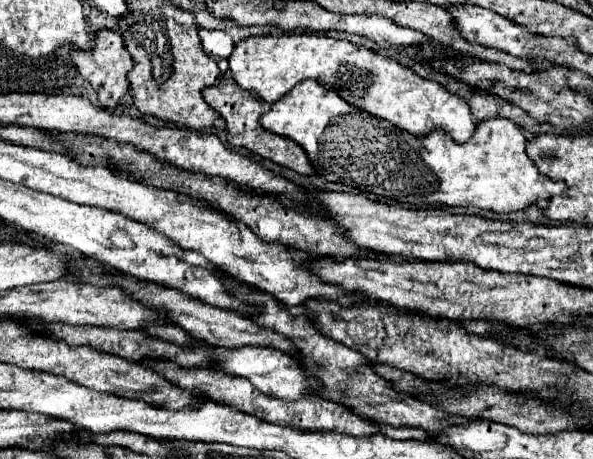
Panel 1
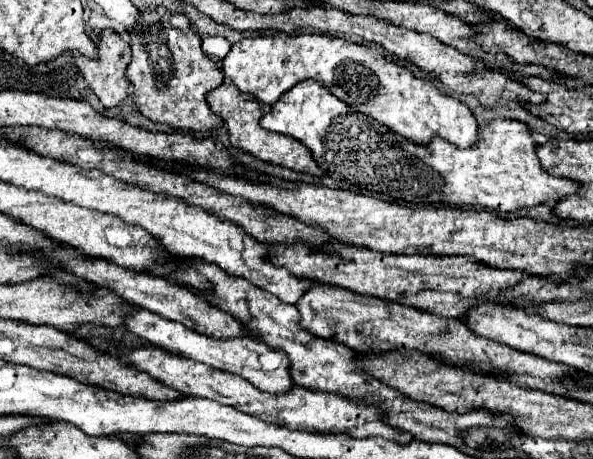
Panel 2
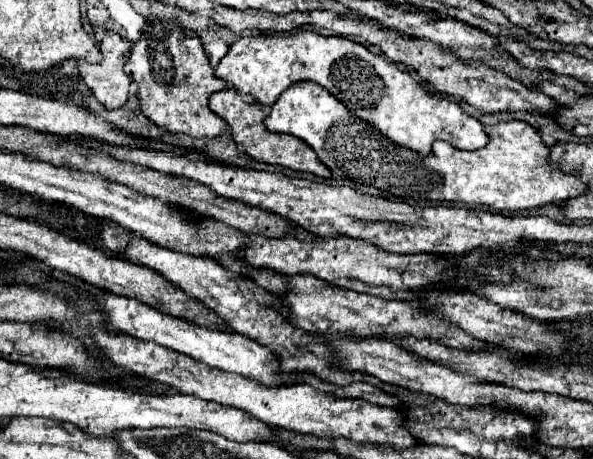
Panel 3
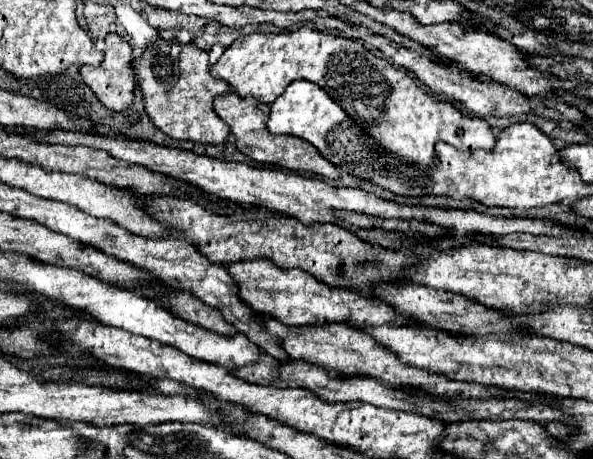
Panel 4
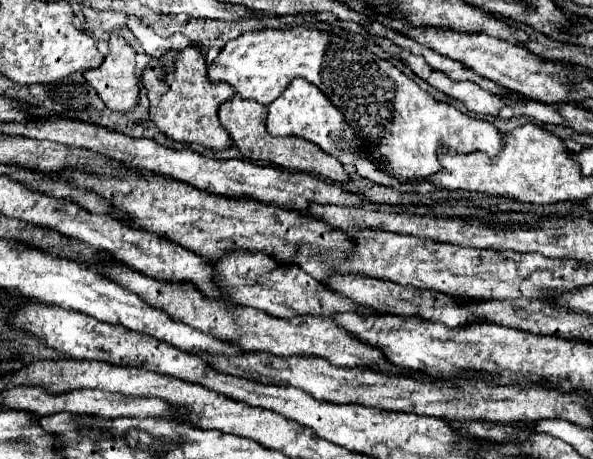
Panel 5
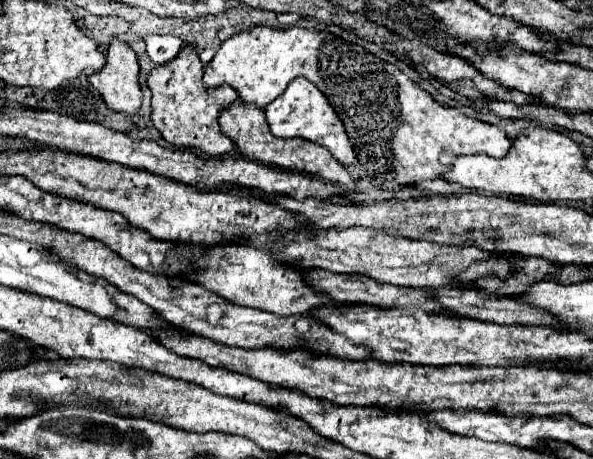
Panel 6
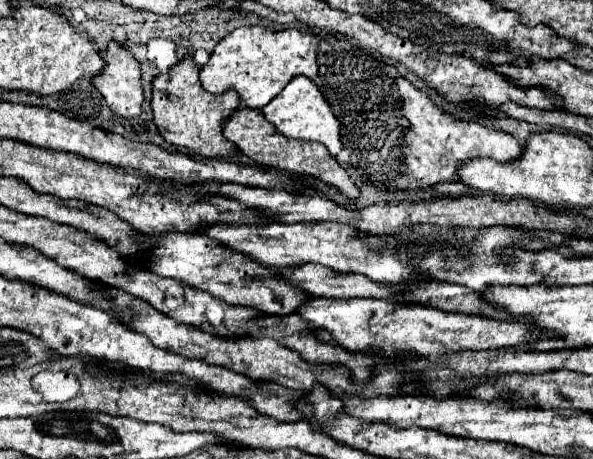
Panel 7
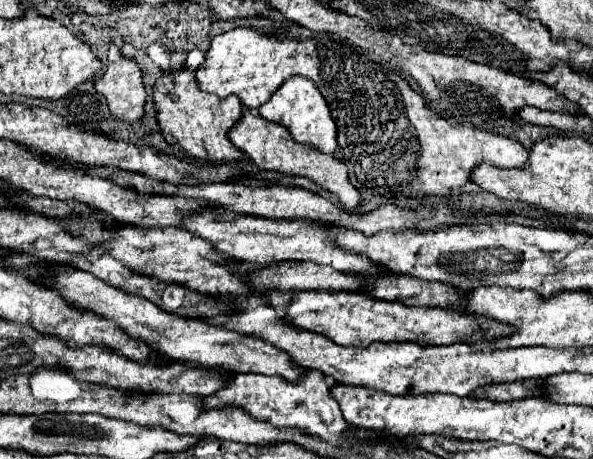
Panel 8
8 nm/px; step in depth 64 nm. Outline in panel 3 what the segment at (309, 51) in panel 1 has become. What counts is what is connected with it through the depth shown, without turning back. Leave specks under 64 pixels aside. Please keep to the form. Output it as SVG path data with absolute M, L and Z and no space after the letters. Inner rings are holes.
M302 30L296 34L284 34L284 36L250 36L250 38L244 36L230 46L228 54L220 60L214 72L218 78L234 86L240 94L252 94L260 104L266 104L266 106L272 106L278 100L278 96L294 82L312 80L324 86L330 94L334 94L350 112L354 112L362 120L368 120L372 126L380 128L384 136L420 154L428 154L436 138L446 140L460 150L478 150L488 142L484 126L474 116L468 116L460 108L458 102L450 100L448 96L438 96L436 100L436 94L428 90L424 84L416 82L406 70L402 70L400 66L388 62L386 58L378 54L372 54L362 44L340 38L340 36L322 36L310 30Z

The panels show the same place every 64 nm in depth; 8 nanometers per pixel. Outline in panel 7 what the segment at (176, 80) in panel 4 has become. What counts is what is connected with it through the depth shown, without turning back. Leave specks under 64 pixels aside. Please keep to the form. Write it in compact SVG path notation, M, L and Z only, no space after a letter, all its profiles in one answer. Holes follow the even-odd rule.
M186 54L186 60L180 60L168 72L154 76L152 80L152 114L154 124L160 136L174 146L182 146L204 158L226 158L236 152L236 148L222 136L222 120L238 108L238 94L226 90L224 94L208 94L198 80L200 66Z

